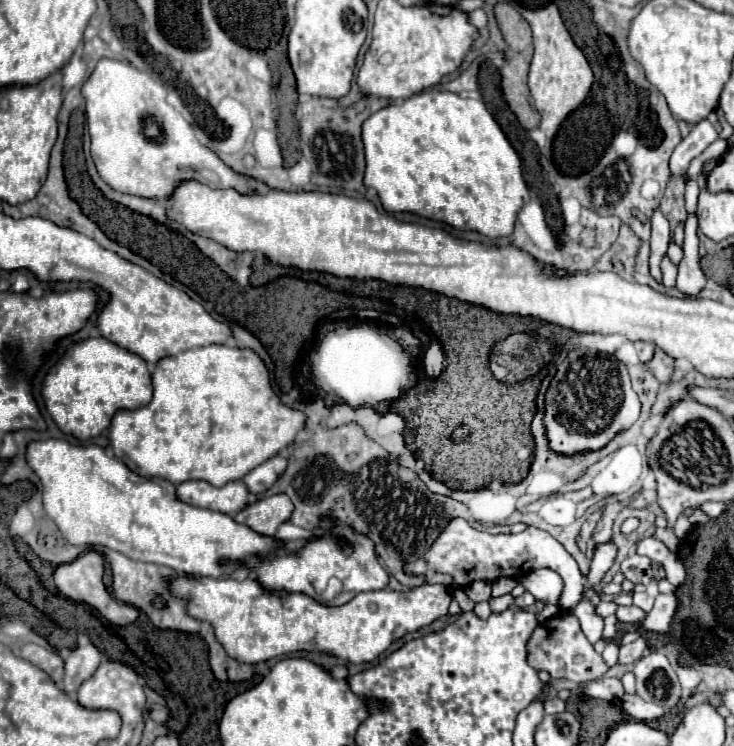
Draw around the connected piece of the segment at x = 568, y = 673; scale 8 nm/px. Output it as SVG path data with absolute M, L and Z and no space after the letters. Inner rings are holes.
M556 615L544 623L540 623L528 643L528 663L538 671L548 671L552 679L570 679L576 683L586 683L594 679L602 679L608 671L602 655L594 651L584 633L580 631L578 619L572 615Z

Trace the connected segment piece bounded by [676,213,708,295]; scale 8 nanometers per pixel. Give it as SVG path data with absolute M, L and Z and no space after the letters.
M692 213L686 219L686 235L684 235L684 259L678 265L678 283L676 287L684 295L698 295L704 287L708 277L704 275L700 267L700 255L698 255L698 217Z

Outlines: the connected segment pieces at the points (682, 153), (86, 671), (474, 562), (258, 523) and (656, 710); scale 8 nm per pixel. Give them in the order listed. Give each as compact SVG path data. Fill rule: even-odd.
M708 119L700 121L696 127L692 127L690 135L686 139L682 139L682 143L674 149L674 153L670 157L670 171L672 171L672 175L682 175L688 169L690 161L694 157L702 155L704 149L710 143L714 143L716 139L718 139L718 133L716 133L714 125Z
M92 643L72 649L66 659L66 675L64 675L64 687L62 687L64 693L74 697L78 687L94 675L96 667L102 663L102 659L104 659L104 655Z
M454 519L454 521L450 521L450 525L444 529L444 533L436 539L436 543L428 549L428 553L426 553L426 557L422 557L422 561L418 561L418 565L410 565L410 569L406 569L406 571L412 571L412 573L430 573L430 571L440 571L440 573L448 573L448 575L452 575L454 577L454 581L460 585L460 587L466 587L468 583L472 583L472 581L476 581L476 579L484 579L484 581L496 581L498 577L522 577L522 573L528 573L530 569L542 569L542 567L548 567L548 569L552 569L552 571L556 571L562 579L564 579L564 593L562 593L562 607L564 609L570 609L570 607L574 607L576 603L578 603L578 597L582 597L582 585L584 585L584 575L580 573L580 569L578 569L578 565L576 565L576 561L574 561L574 557L550 535L550 533L546 533L546 531L542 531L542 529L538 529L538 527L526 527L522 533L518 533L518 535L490 535L490 533L486 533L486 531L476 531L476 529L472 529L470 527L470 523L468 521L464 521L464 519Z
M278 493L278 495L264 497L260 501L248 505L234 519L242 525L248 525L250 529L254 529L260 535L274 537L278 527L290 519L292 511L294 511L294 505L292 505L290 497L286 497L284 493Z
M626 693L622 697L622 707L624 711L636 719L636 721L654 721L654 719L660 719L664 715L664 709L654 705L654 703L648 703L644 701L642 697L638 697L636 693Z

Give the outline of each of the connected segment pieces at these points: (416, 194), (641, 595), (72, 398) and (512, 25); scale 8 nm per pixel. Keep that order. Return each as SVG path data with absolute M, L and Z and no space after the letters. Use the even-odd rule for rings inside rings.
M418 93L418 95L412 95L410 99L404 99L402 103L388 105L388 107L376 111L374 115L370 115L362 125L362 141L364 141L364 153L366 153L364 185L374 187L378 191L382 207L388 213L408 211L408 213L416 213L416 215L426 217L426 219L448 223L454 229L470 229L470 231L478 231L486 237L490 237L490 239L498 239L498 237L512 235L520 209L530 201L530 191L528 191L524 177L522 177L522 161L520 161L518 153L514 151L514 147L510 145L510 141L506 139L500 125L496 123L496 119L492 117L492 113L486 109L482 99L478 99L478 101L476 99L464 99L456 93Z
M634 591L632 597L634 597L634 605L640 607L640 609L644 609L646 613L648 613L648 611L652 609L652 605L654 605L654 597L648 595L648 593L644 593L644 591Z
M92 337L76 343L72 349L68 349L64 359L56 367L52 367L52 371L46 377L42 395L46 401L46 409L50 417L56 421L56 425L66 435L72 435L80 441L88 441L92 437L98 437L102 431L106 431L110 427L112 417L120 409L140 409L142 405L148 405L152 401L152 375L146 361L140 359L138 355L114 345L104 337L98 339Z
M496 3L494 7L494 15L498 19L498 27L508 43L508 49L504 51L506 55L506 65L502 67L502 89L504 89L504 97L510 105L510 109L516 113L520 125L530 131L534 127L538 127L540 123L540 115L536 113L536 109L530 103L530 89L528 89L528 67L534 55L534 43L532 43L532 29L528 25L528 21L520 15L520 11L516 7L512 7L510 3Z

